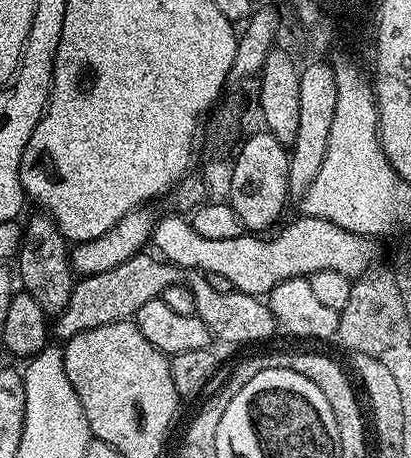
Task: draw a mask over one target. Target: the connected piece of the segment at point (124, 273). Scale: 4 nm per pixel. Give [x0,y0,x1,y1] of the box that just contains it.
[55,252,186,340]

